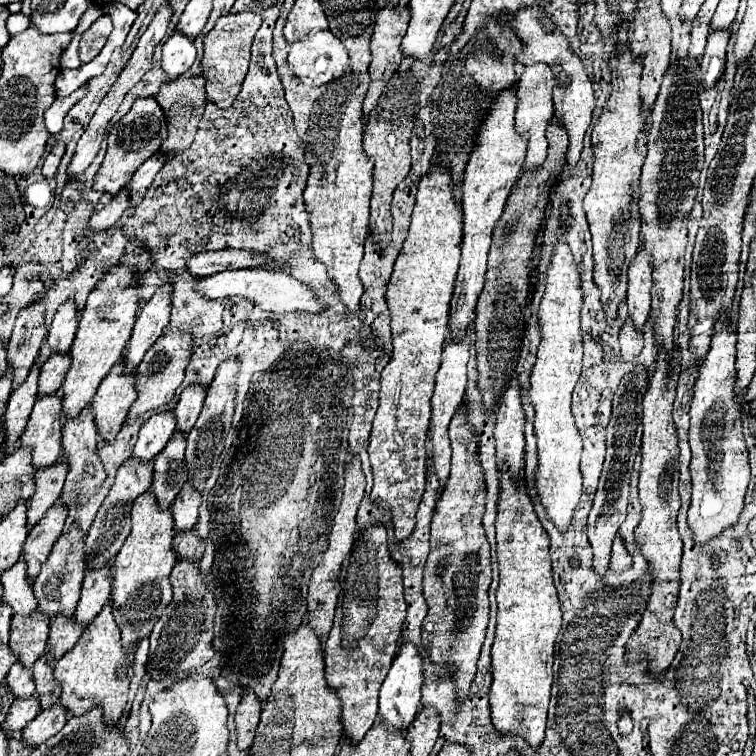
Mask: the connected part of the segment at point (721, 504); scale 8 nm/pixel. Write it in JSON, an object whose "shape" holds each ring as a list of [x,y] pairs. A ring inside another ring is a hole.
{"shape":[[[720,315],[714,325],[710,351],[700,363],[690,407],[690,475],[692,503],[688,509],[688,525],[694,531],[696,543],[706,543],[728,525],[738,521],[744,507],[744,493],[750,483],[748,449],[742,435],[742,403],[734,395],[736,385],[736,331],[730,317]]]}

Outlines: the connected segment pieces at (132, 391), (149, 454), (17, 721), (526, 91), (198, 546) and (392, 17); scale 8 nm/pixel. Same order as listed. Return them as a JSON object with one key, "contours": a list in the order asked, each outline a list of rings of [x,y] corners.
{"contours":[[[[122,359],[110,369],[108,377],[100,383],[100,389],[92,401],[98,433],[106,441],[114,441],[114,437],[118,435],[122,423],[126,421],[130,405],[138,397],[136,393],[136,371],[124,373]]],[[[172,411],[152,415],[150,419],[146,419],[142,423],[132,455],[152,461],[152,457],[156,457],[156,453],[160,453],[160,449],[164,449],[164,445],[172,437],[174,429],[176,429],[176,417]]],[[[32,695],[28,699],[16,699],[8,711],[6,723],[2,725],[2,729],[14,737],[18,731],[24,729],[24,725],[28,721],[32,721],[32,717],[36,717],[36,713],[40,711],[40,697]]],[[[534,63],[530,67],[524,67],[520,79],[518,79],[518,109],[516,109],[516,129],[518,131],[528,131],[530,139],[528,139],[528,153],[526,153],[526,161],[524,161],[524,169],[526,171],[534,171],[536,167],[540,167],[540,163],[544,163],[546,157],[546,149],[548,149],[548,141],[546,141],[546,127],[552,119],[554,107],[552,107],[552,89],[556,85],[556,79],[552,77],[552,71],[548,69],[546,63]]],[[[188,529],[188,531],[180,531],[176,537],[174,537],[174,543],[176,543],[176,553],[178,557],[188,557],[192,559],[194,563],[198,563],[204,555],[204,541],[202,537],[196,533],[196,529]]],[[[386,5],[378,13],[378,21],[376,21],[376,27],[374,27],[374,37],[372,37],[372,43],[370,43],[370,47],[372,47],[372,63],[369,66],[370,84],[366,99],[363,102],[364,115],[368,115],[376,107],[376,101],[382,95],[384,85],[390,81],[392,73],[400,65],[400,59],[402,59],[402,47],[400,45],[402,45],[402,37],[406,33],[406,29],[408,29],[408,23],[410,23],[410,9],[408,7],[398,9],[396,5]]]]}

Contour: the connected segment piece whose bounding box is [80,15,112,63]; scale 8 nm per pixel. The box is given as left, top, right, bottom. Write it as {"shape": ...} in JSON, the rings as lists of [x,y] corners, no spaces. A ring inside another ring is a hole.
{"shape":[[[102,15],[88,31],[82,33],[82,41],[80,41],[80,61],[82,63],[92,61],[100,53],[110,31],[112,31],[112,21],[108,15]]]}

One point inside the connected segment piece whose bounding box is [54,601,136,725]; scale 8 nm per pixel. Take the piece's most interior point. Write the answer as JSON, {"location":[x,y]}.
{"location":[96,670]}

